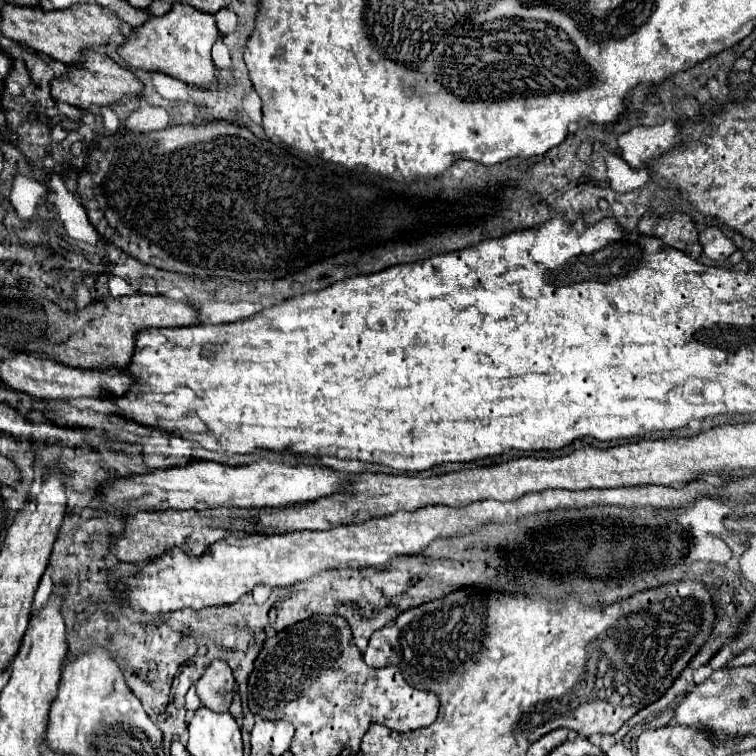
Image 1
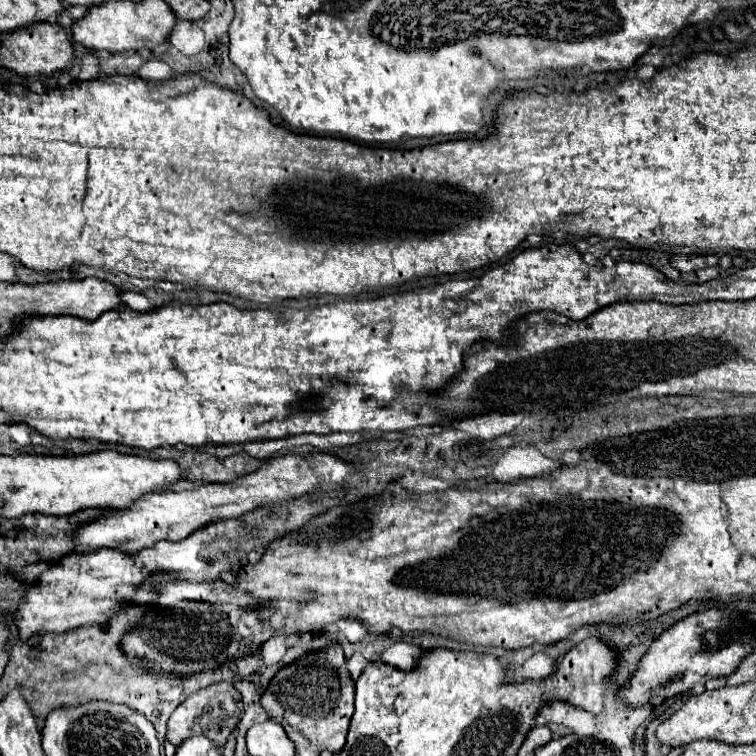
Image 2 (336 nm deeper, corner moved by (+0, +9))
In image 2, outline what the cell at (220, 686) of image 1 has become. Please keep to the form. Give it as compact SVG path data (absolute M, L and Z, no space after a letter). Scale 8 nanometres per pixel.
M220 681L210 687L194 691L184 703L180 703L174 709L174 713L168 719L166 739L178 747L190 735L206 735L220 747L226 743L228 735L236 729L240 715L242 715L242 699L240 699L238 689L228 681Z

